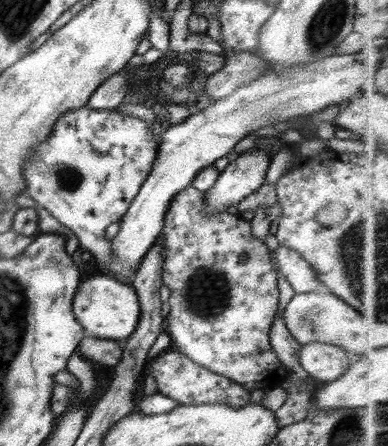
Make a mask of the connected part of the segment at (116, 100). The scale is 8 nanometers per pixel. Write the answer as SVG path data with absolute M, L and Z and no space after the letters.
M124 72L114 73L90 95L87 105L94 110L116 109L129 90L129 77Z

